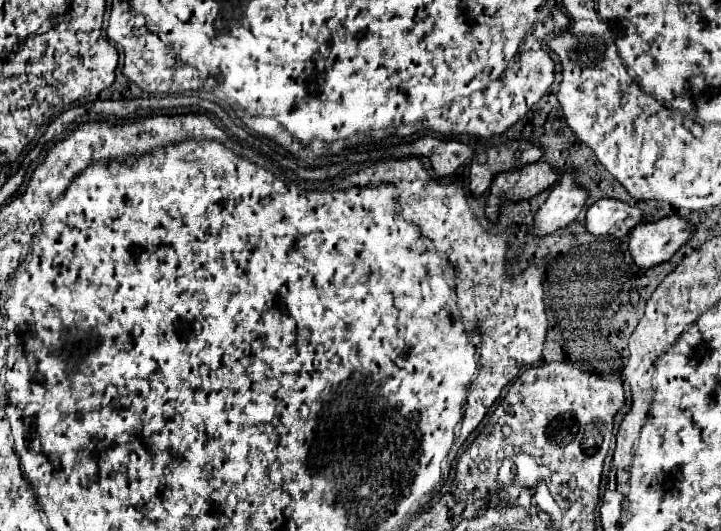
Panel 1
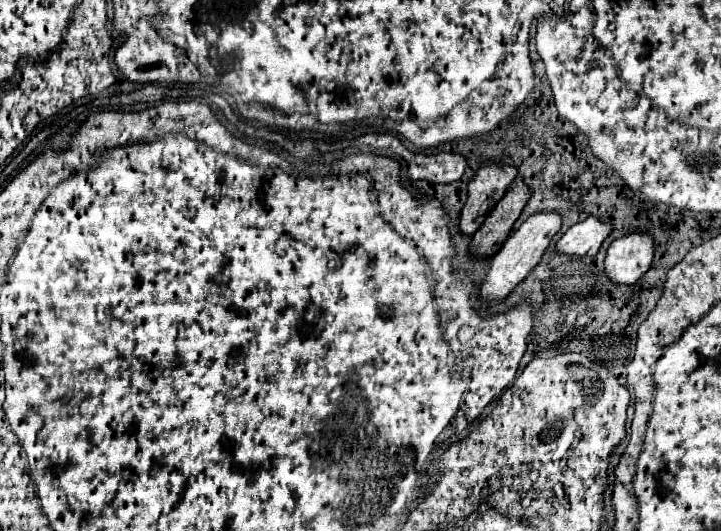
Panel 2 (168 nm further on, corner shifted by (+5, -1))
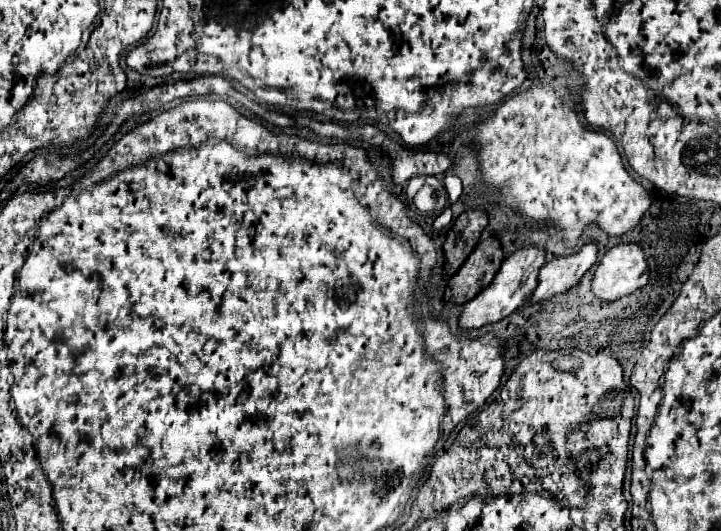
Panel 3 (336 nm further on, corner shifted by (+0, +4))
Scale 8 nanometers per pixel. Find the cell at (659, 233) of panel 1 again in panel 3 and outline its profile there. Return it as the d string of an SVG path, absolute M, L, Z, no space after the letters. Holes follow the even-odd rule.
M622 242L602 256L592 280L592 290L602 300L616 300L642 288L648 276L650 268L642 246Z

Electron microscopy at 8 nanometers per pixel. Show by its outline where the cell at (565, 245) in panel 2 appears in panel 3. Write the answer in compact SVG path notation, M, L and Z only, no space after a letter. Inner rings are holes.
M586 242L578 252L568 254L568 256L556 256L552 262L546 262L538 274L538 288L532 294L532 298L526 302L542 302L548 300L556 294L566 292L578 280L590 266L594 266L598 260L598 244Z

